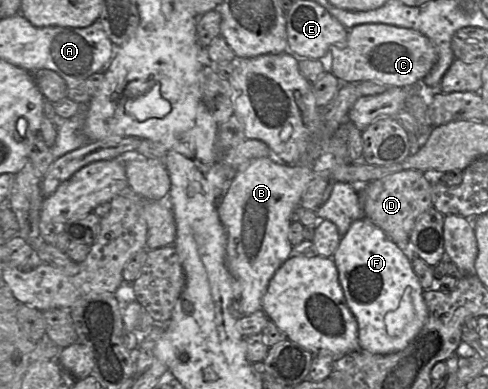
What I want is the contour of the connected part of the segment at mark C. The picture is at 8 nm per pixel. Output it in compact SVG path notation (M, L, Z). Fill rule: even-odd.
M361 24L348 31L347 41L330 48L331 71L342 82L379 82L387 87L412 88L437 62L433 43L421 33L388 24Z

